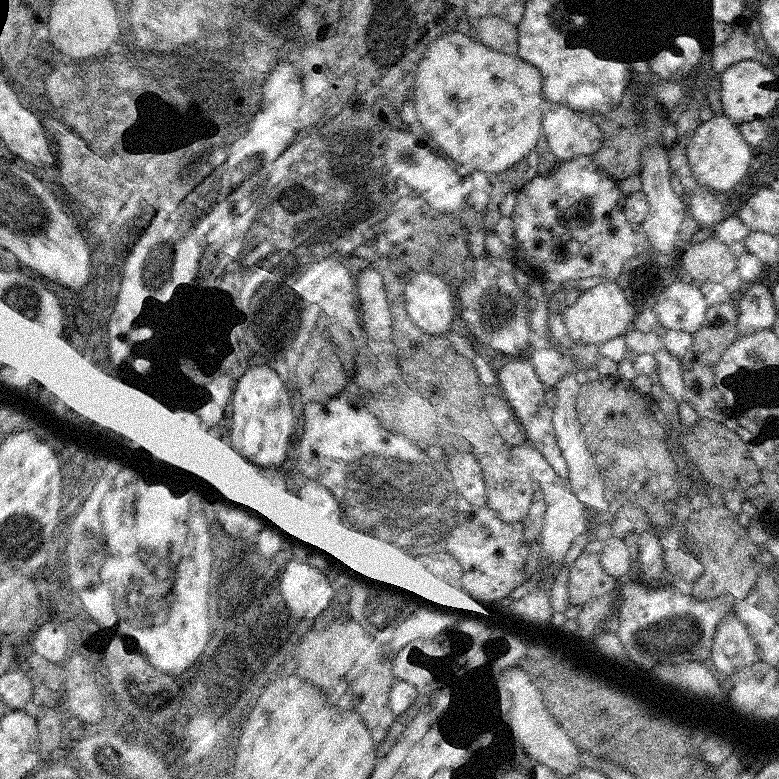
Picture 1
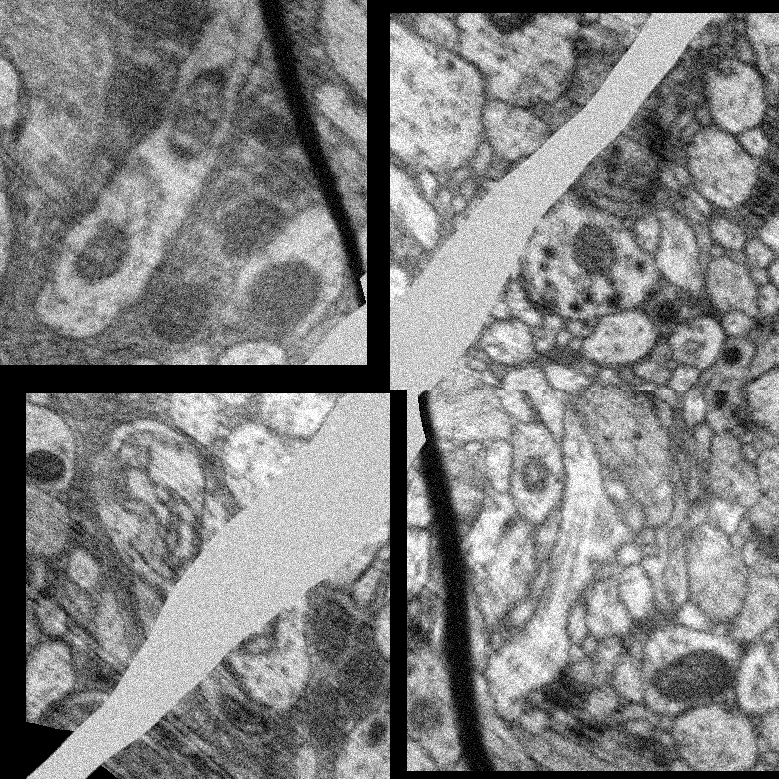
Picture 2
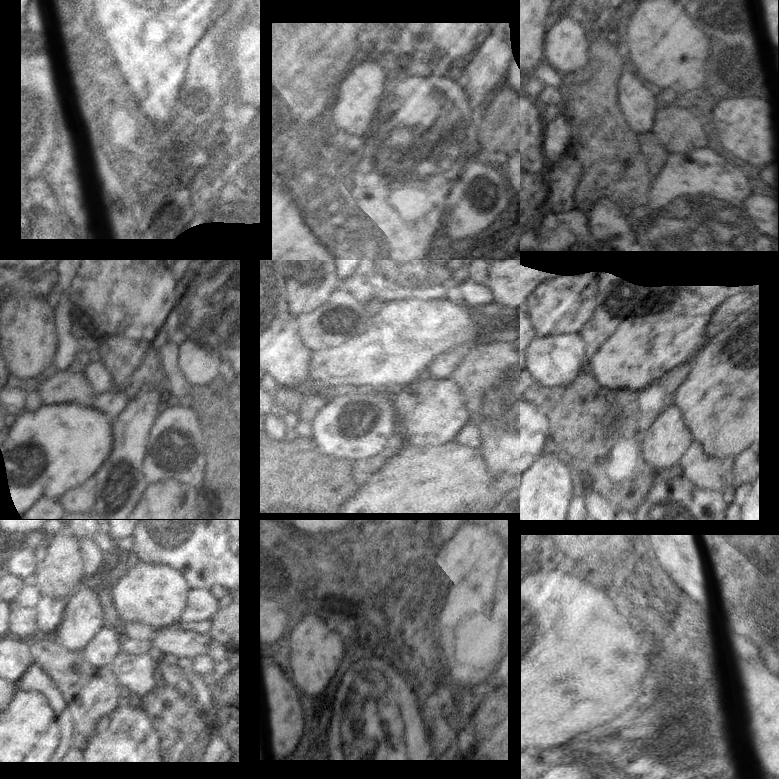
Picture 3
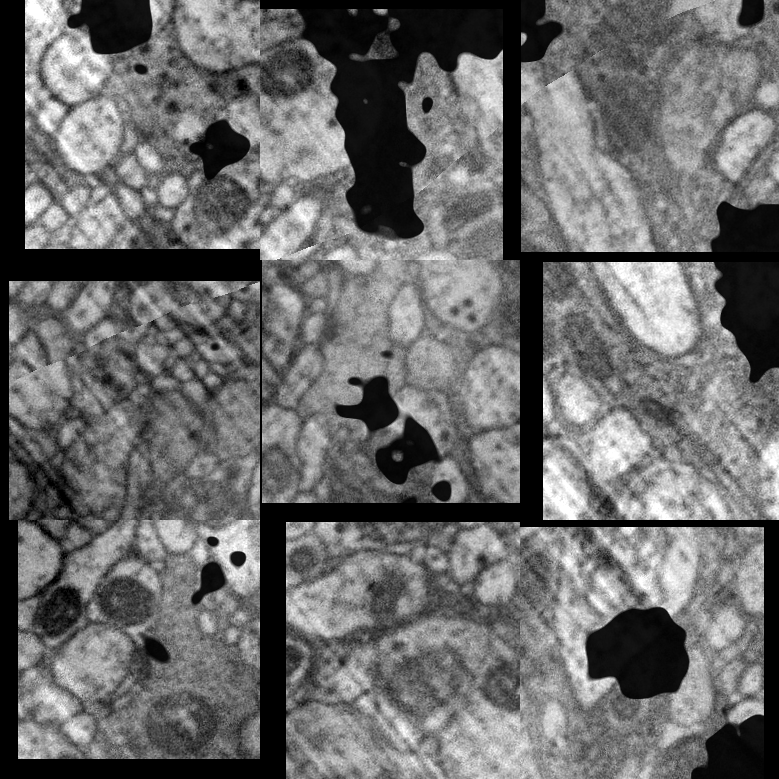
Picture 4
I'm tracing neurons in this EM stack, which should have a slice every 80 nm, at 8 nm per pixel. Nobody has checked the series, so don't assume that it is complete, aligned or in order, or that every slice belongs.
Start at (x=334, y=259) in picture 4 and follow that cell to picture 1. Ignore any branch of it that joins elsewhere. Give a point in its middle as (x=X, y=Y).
(x=429, y=303)

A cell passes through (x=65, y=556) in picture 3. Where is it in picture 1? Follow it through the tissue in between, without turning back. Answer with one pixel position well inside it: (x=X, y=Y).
(x=709, y=262)

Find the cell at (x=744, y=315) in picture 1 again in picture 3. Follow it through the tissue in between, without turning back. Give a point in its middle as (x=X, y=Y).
(x=36, y=679)

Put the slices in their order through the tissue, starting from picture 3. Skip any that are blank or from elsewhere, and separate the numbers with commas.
3, 4, 2, 1

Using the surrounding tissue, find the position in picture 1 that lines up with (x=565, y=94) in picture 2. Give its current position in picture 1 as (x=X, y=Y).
(x=621, y=103)

